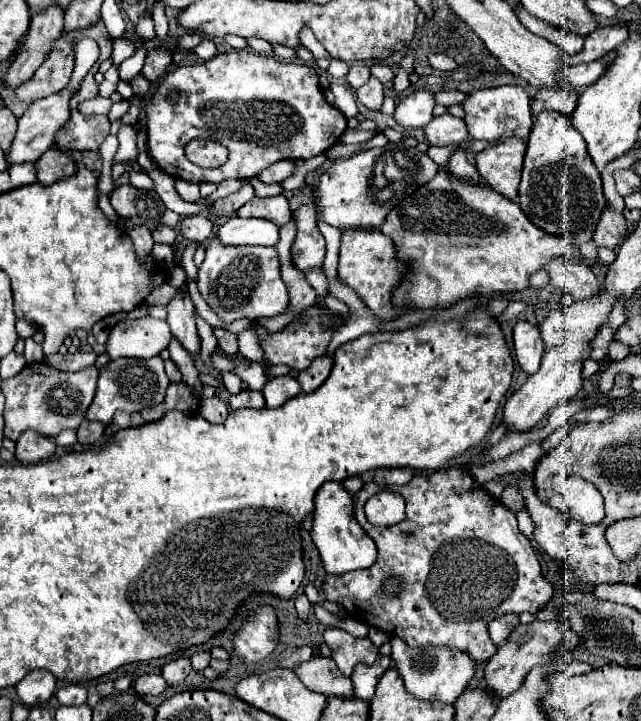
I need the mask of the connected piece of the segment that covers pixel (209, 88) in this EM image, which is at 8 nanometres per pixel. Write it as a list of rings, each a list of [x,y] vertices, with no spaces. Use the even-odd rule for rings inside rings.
[[[228,51],[218,53],[206,63],[176,67],[168,71],[164,79],[158,81],[154,95],[146,103],[146,133],[148,133],[148,155],[158,165],[160,171],[174,179],[184,179],[190,183],[220,183],[226,179],[252,179],[260,175],[266,167],[282,159],[310,159],[328,151],[344,133],[346,117],[332,107],[318,85],[318,73],[302,63],[282,63],[274,57],[266,57],[254,51]],[[180,91],[180,103],[170,103],[168,93]],[[192,139],[212,139],[224,145],[230,155],[228,161],[218,169],[204,169],[188,161],[184,147]]]

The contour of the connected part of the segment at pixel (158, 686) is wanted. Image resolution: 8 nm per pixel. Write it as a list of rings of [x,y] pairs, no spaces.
[[[142,675],[136,679],[136,693],[138,695],[162,695],[170,685],[160,675]]]

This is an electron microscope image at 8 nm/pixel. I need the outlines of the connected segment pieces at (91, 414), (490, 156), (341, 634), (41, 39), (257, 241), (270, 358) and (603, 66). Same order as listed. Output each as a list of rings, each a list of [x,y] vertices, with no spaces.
[[[122,357],[116,361],[108,361],[100,369],[98,391],[96,391],[92,405],[86,411],[86,419],[110,423],[114,411],[118,411],[118,409],[126,411],[126,413],[134,413],[134,411],[142,411],[142,409],[148,409],[152,405],[158,405],[164,401],[168,383],[170,381],[168,381],[166,371],[164,371],[164,361],[160,357],[152,357],[152,359]]]
[[[508,137],[494,141],[484,151],[476,153],[476,167],[480,179],[484,179],[484,183],[496,193],[508,199],[516,199],[524,153],[526,153],[524,139]]]
[[[336,627],[326,629],[324,641],[328,647],[332,647],[332,659],[344,675],[350,675],[356,663],[372,665],[380,653],[380,649],[370,639],[358,639]]]
[[[56,5],[48,7],[40,15],[32,15],[32,25],[26,35],[24,47],[2,79],[8,89],[18,89],[22,83],[34,77],[34,71],[46,61],[48,53],[52,51],[52,43],[62,35],[62,27],[64,11]]]
[[[230,217],[224,221],[218,231],[216,239],[224,245],[276,245],[280,229],[266,219],[242,219],[242,217]]]
[[[312,305],[312,307],[304,309],[300,313],[300,317],[296,321],[288,323],[282,331],[268,333],[264,327],[258,327],[256,333],[258,333],[258,343],[264,349],[264,361],[268,365],[290,365],[296,371],[306,369],[312,363],[312,359],[316,359],[316,357],[326,353],[334,331],[340,325],[344,325],[344,319],[340,315],[334,315],[334,317],[336,317],[336,327],[332,327],[332,331],[324,331],[324,327],[320,327],[320,307]]]
[[[592,61],[592,63],[586,63],[586,65],[574,65],[574,67],[568,67],[564,71],[564,75],[568,77],[568,81],[572,83],[572,87],[588,87],[592,83],[596,83],[596,79],[600,79],[608,69],[608,63],[602,63],[602,61]]]

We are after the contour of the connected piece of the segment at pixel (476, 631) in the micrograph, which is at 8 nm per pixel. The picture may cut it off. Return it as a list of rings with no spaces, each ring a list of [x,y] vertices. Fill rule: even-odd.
[[[460,467],[440,469],[430,475],[414,475],[410,483],[390,489],[404,497],[406,519],[392,527],[374,527],[364,515],[364,503],[384,489],[374,481],[366,483],[354,495],[354,511],[360,527],[376,543],[378,559],[370,569],[352,571],[346,575],[326,575],[326,599],[344,605],[352,619],[378,627],[388,635],[398,635],[412,647],[438,645],[464,651],[476,663],[488,661],[496,653],[496,645],[488,635],[488,621],[504,613],[536,613],[546,607],[554,593],[552,585],[542,577],[540,563],[528,537],[518,529],[514,513],[498,499],[490,497],[490,493]],[[388,577],[402,579],[400,595],[388,597],[382,591],[382,583]]]

